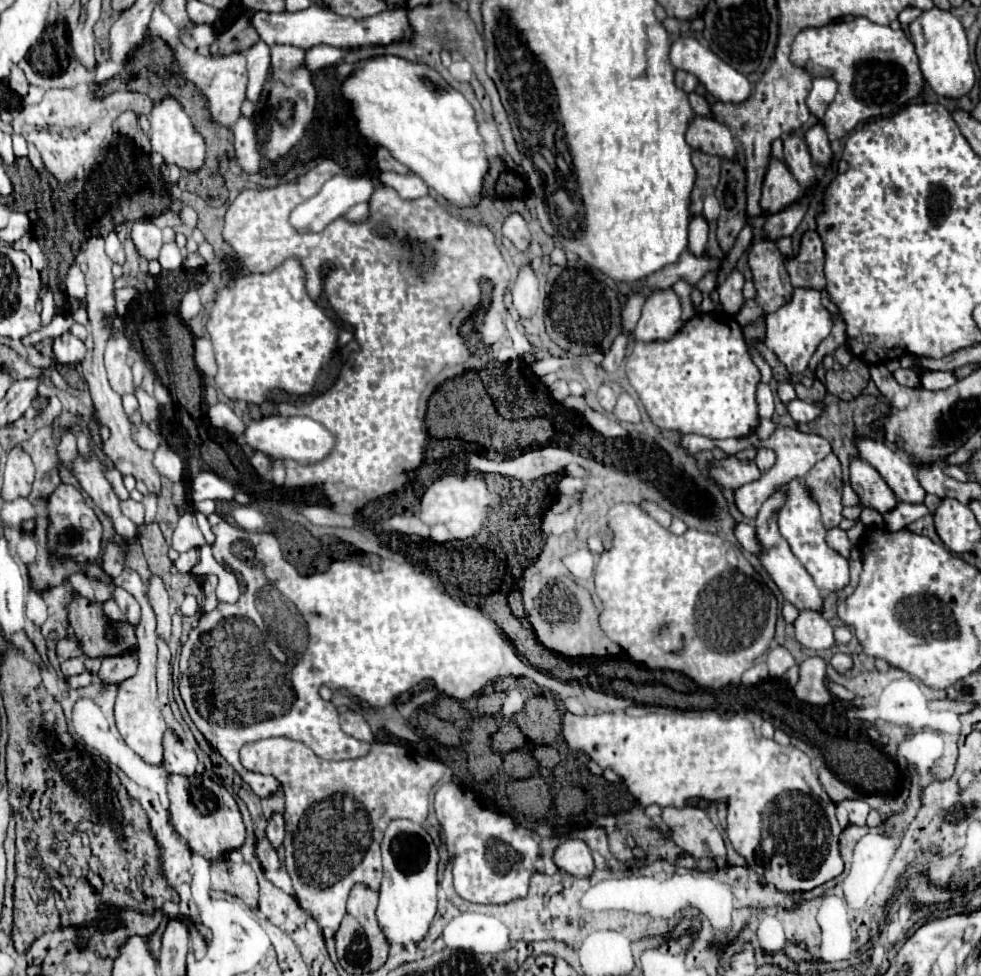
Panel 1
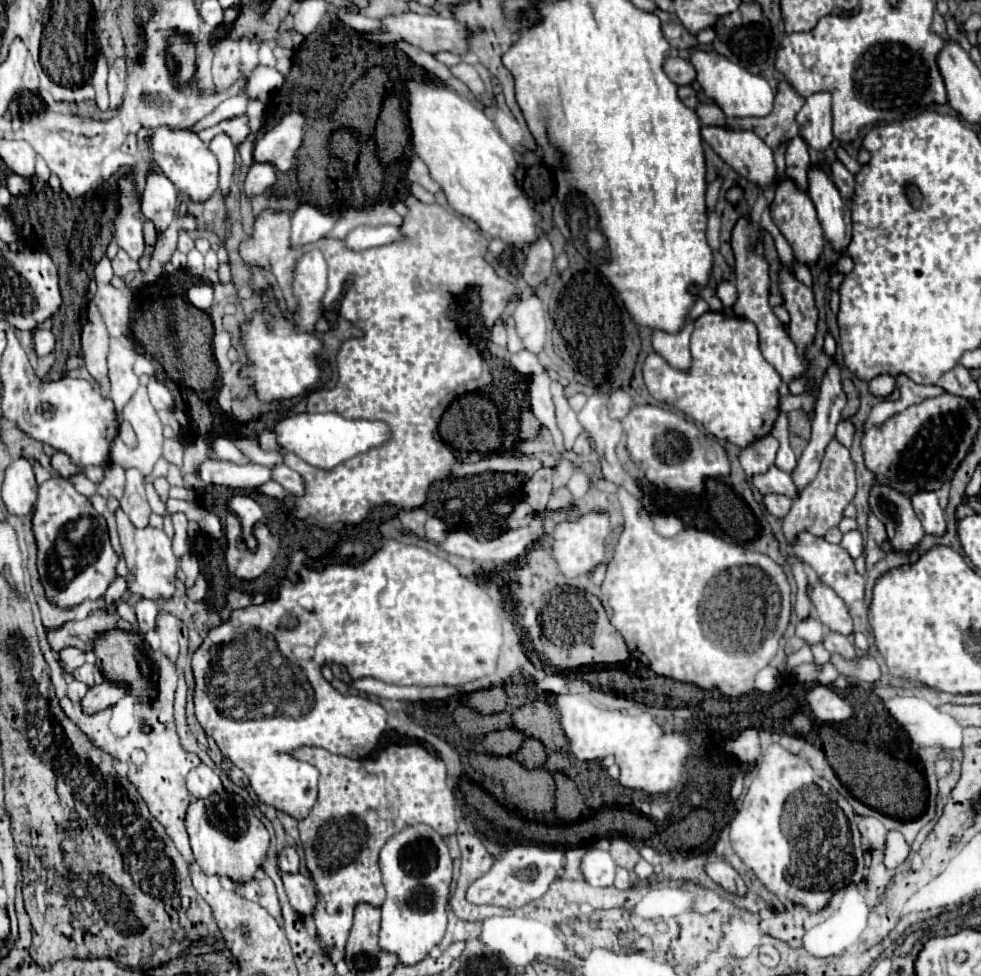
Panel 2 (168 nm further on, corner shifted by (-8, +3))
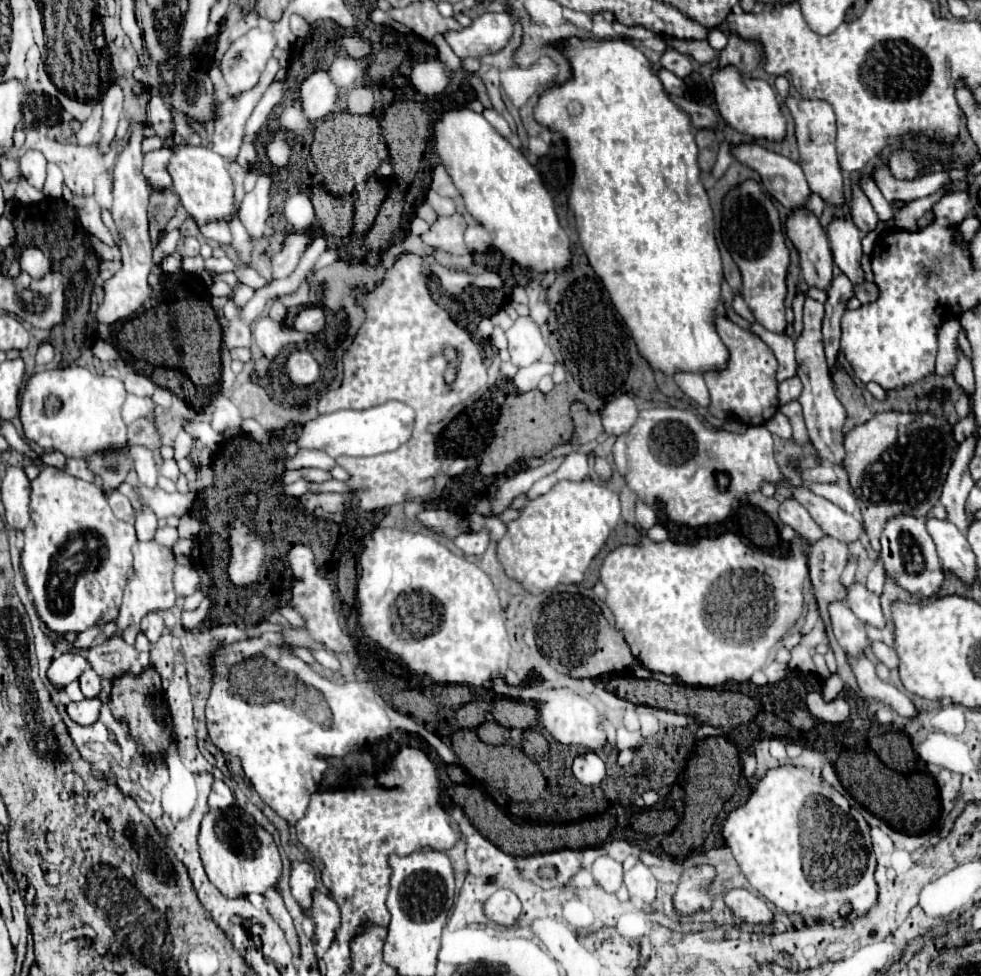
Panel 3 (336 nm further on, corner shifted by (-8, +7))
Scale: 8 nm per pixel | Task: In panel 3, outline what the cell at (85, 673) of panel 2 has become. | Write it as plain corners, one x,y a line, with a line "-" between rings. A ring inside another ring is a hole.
87,669
79,677
79,683
81,683
81,691
83,691
85,697
99,697
99,693
101,693
101,679
99,679
99,675
95,675
93,669

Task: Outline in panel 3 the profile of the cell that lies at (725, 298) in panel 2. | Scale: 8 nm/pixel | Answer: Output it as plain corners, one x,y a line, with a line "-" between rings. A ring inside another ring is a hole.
737,295
735,297
735,301
733,301
733,311
737,313
737,315
741,315
745,321
749,321
749,323
755,323
755,317
751,315
751,311
749,311
749,307
747,307
747,303

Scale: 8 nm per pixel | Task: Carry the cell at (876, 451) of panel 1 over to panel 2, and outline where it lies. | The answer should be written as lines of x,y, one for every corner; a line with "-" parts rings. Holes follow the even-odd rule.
915,491
911,495
911,503
927,533
941,535
945,531
945,513
939,507
935,491

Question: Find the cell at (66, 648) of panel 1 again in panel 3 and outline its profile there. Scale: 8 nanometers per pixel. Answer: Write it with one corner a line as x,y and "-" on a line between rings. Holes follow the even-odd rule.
63,653
59,657
53,659
49,671
47,671
47,679
57,687
63,689
67,687
71,681
79,679
81,673
89,667
89,663
85,661
83,655
79,653

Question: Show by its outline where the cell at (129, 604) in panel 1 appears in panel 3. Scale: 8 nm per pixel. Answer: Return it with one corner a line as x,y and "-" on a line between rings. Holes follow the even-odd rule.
151,613
151,615
145,615
143,617
143,623
141,623
141,631
145,633
145,637
155,643
163,633
165,633
165,623
161,619
161,615
157,613

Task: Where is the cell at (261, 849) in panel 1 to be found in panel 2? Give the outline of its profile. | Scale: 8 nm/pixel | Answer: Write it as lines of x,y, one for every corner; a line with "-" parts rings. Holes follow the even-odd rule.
279,873
287,891
287,897
293,905
293,909
301,915
309,915
313,913
315,907
315,889
311,879
303,877
301,873

